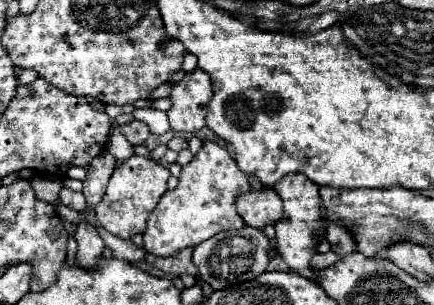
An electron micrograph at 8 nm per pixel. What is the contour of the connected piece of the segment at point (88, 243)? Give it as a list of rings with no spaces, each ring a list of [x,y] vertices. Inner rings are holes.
[[[85,220],[77,222],[75,240],[77,240],[77,264],[95,266],[97,258],[103,254],[103,248],[105,248],[97,228]]]

